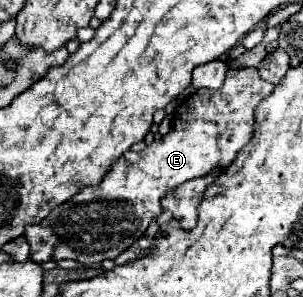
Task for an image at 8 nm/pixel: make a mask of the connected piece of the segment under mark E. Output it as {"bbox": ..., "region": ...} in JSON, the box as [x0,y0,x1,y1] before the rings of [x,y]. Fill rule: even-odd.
{"bbox":[25,68,273,268],"region":[[[243,68],[243,70],[229,70],[227,80],[223,84],[221,90],[207,90],[201,88],[197,90],[193,96],[185,98],[189,100],[189,104],[181,104],[179,112],[173,120],[173,128],[167,136],[155,140],[151,146],[147,146],[141,152],[133,152],[127,150],[121,158],[115,160],[115,164],[111,166],[111,172],[107,172],[101,180],[101,184],[97,184],[95,188],[81,188],[71,200],[67,200],[67,204],[61,204],[59,208],[55,208],[51,212],[51,216],[47,216],[47,220],[43,220],[43,224],[31,226],[25,232],[25,238],[31,246],[31,260],[35,262],[49,262],[49,260],[63,260],[63,258],[71,258],[77,260],[81,264],[85,264],[87,268],[101,264],[107,258],[115,258],[119,256],[123,250],[127,250],[137,238],[141,238],[149,224],[155,222],[161,214],[161,198],[169,192],[175,190],[179,184],[193,180],[193,178],[201,178],[207,176],[215,170],[223,170],[227,168],[227,164],[231,164],[231,160],[235,160],[239,148],[243,148],[243,144],[247,144],[247,140],[251,138],[251,128],[255,124],[255,108],[257,104],[267,98],[273,92],[273,84],[265,82],[257,68]]]}

